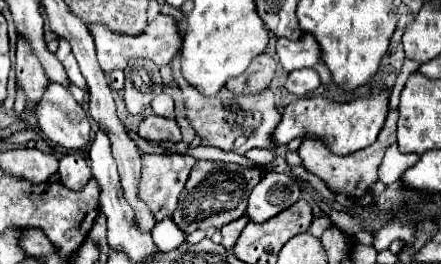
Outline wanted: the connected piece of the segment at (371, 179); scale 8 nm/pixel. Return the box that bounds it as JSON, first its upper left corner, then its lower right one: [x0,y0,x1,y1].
[299,110,397,200]

